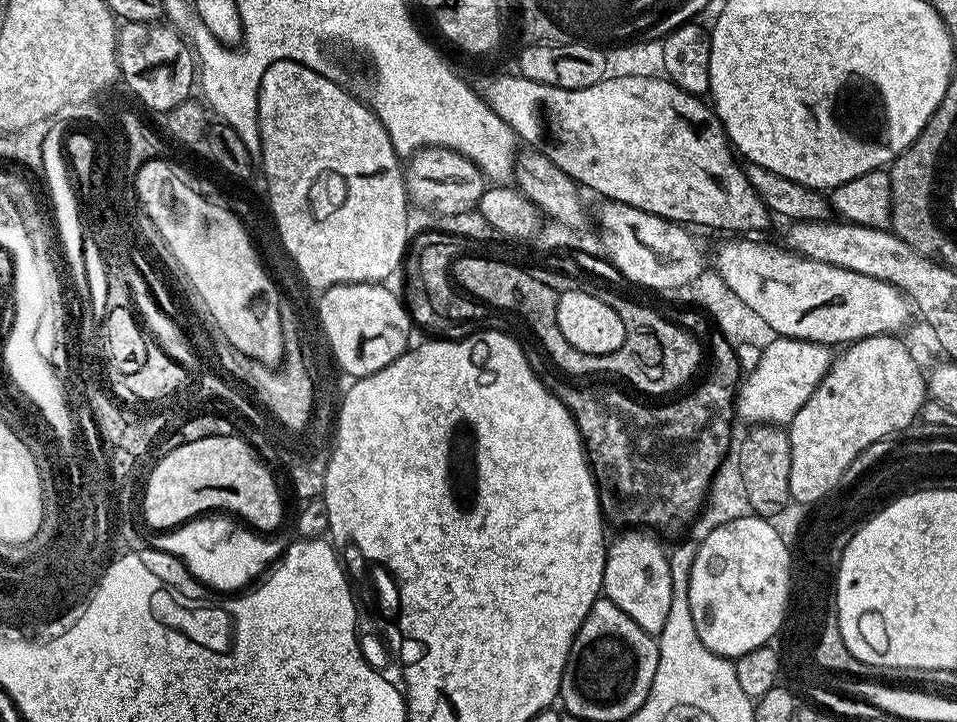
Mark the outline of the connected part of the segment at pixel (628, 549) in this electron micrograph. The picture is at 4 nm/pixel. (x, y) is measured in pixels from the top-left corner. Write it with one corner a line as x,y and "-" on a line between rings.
624,530
619,533
620,537
616,541
609,543
606,548
604,558
604,586
603,595
614,606
621,608
642,630
658,634
662,626
666,626
666,618
670,615
670,598
672,597
672,587
670,586
670,562
668,552
659,544
657,537
648,530

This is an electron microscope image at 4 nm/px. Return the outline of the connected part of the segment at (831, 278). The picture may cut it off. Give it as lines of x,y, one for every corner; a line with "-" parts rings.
724,238
720,245
716,248
716,264
714,270
722,278
722,282
726,282
726,286
730,286
730,290
734,290
734,294
738,294
738,298
742,298
742,302
746,302
746,306
750,306
750,310
754,310
754,314
759,314
762,319
770,325
770,330
776,332
777,337
785,336
786,338
794,338
795,340
805,340
806,342
818,342
819,344
827,344
829,346
847,346
853,340
861,340
867,336
887,336
889,334
903,333
903,328
908,324
908,308
910,312
910,301
895,284
887,284
878,278
870,278
866,274
858,274
854,270
846,270
842,266
834,266
826,262
818,262
811,260
805,256
799,256
797,252
789,252
787,248
776,244
763,244
760,238

